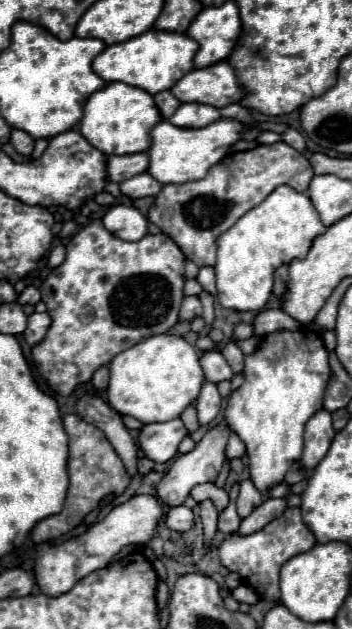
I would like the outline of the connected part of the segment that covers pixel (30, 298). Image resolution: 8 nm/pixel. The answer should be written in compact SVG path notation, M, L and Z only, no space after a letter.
M27 287L27 289L19 295L17 303L19 303L19 305L37 305L37 303L39 303L39 299L41 299L39 291L37 291L35 287Z

